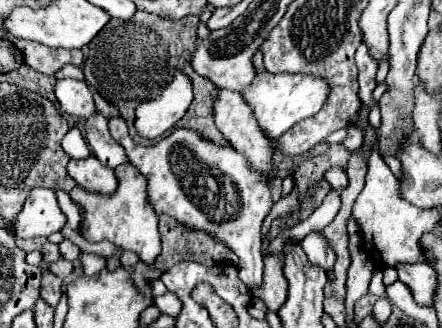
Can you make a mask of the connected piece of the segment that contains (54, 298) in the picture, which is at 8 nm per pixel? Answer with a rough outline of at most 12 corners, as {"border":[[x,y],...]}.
{"border":[[41,265],[41,299],[55,307],[63,293],[63,279]]}

